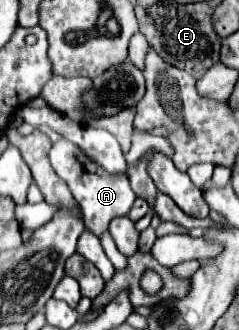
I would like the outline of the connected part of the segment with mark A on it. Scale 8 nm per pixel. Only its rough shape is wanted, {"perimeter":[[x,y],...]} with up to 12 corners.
{"perimeter":[[70,141],[48,157],[102,237],[128,215],[136,195],[128,177],[108,173]]}

